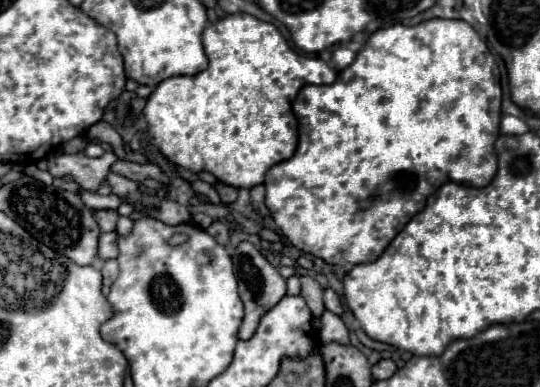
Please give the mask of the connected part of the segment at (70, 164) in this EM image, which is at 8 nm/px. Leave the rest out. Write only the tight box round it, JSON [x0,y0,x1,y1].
[48,152,118,192]

